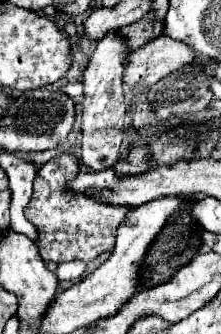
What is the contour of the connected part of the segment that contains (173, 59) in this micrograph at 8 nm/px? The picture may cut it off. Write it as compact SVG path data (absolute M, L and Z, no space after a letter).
M163 33L129 55L123 81L129 85L141 83L145 87L151 87L179 67L191 63L195 55L195 49L191 49L187 43L175 41Z

